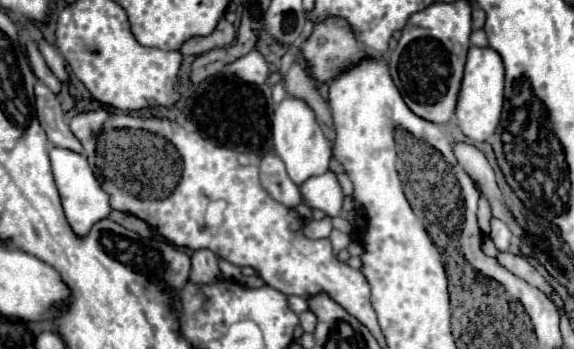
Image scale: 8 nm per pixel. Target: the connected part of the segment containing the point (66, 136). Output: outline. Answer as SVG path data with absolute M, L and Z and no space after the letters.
M42 81L36 83L36 113L38 113L40 125L46 131L52 145L62 147L62 149L70 149L76 153L84 153L80 141L74 137L68 123L64 121L60 101Z

